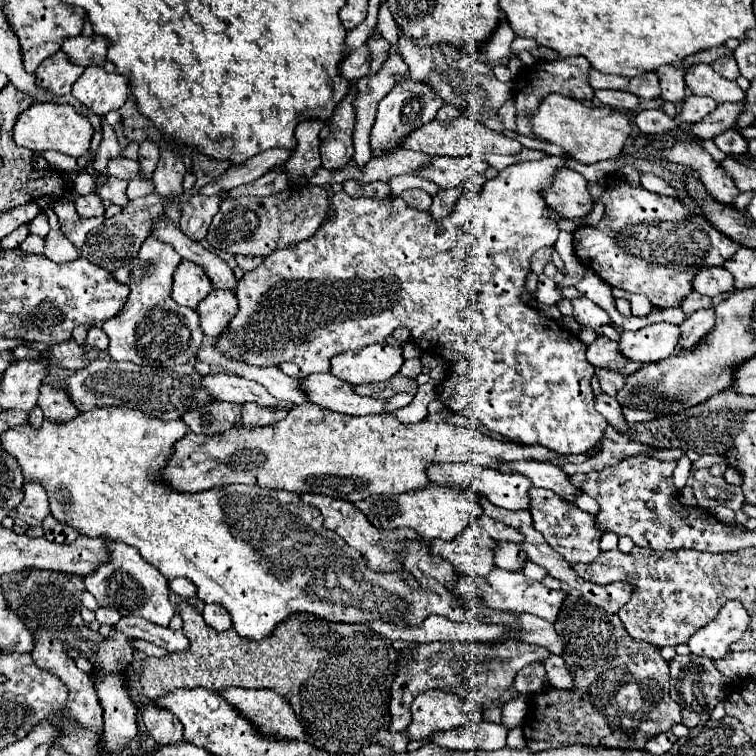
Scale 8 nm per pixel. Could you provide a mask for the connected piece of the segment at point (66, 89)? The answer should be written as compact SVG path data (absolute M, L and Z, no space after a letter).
M64 51L54 53L52 57L48 57L48 61L40 63L40 69L36 69L38 83L58 97L70 93L74 81L82 73L84 73L84 67L72 63Z

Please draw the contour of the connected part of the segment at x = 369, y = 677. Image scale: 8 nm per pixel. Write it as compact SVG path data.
M182 601L178 607L184 621L182 631L188 637L190 647L186 651L166 653L164 657L146 657L142 661L140 683L148 699L156 699L176 687L206 687L212 691L218 691L226 685L268 687L290 701L292 709L300 717L302 725L306 725L306 731L318 749L324 749L328 753L354 753L354 733L374 733L374 741L382 743L386 749L394 753L406 751L408 739L402 733L388 733L388 693L394 681L398 651L392 647L390 639L380 637L368 625L332 623L312 613L294 613L286 621L276 625L272 637L268 635L262 641L252 641L234 633L234 629L218 633L216 629L206 625L202 615L194 611L192 605L186 601Z

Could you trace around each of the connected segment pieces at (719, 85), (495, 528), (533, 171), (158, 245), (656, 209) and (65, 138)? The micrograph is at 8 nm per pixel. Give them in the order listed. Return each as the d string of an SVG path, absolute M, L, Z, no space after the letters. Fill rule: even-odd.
M710 65L690 67L684 79L686 79L686 87L692 95L706 95L718 103L744 99L744 91L738 87L738 83L720 77Z
M480 515L480 517L476 519L476 523L478 523L482 529L486 529L494 541L512 541L512 543L520 543L520 541L522 541L522 537L520 537L520 533L518 533L516 529L512 529L512 527L500 523L500 521L492 521L492 519L486 517L486 515Z
M552 155L552 157L540 159L540 161L524 161L524 163L508 165L494 179L486 181L480 193L476 193L476 195L464 193L454 203L452 213L442 219L434 219L430 215L430 211L418 211L414 207L408 207L402 197L390 195L380 201L380 199L354 199L354 197L346 195L344 191L336 193L330 201L334 207L334 217L330 217L316 231L314 237L300 241L296 245L290 245L286 249L276 249L274 253L264 257L264 261L256 269L244 273L244 277L236 285L238 313L232 317L232 321L228 323L224 333L218 335L218 339L214 343L216 349L220 349L220 353L232 361L246 361L248 365L256 365L256 367L272 367L272 365L290 361L300 367L300 373L304 377L308 377L312 373L328 373L332 355L344 353L348 349L362 349L362 347L368 347L374 343L384 343L386 337L392 335L394 329L406 327L406 329L410 329L412 339L422 347L424 353L436 353L436 355L444 357L446 361L450 361L452 377L442 383L440 399L454 413L472 417L472 419L480 421L486 429L500 433L516 443L524 443L524 445L538 443L556 453L584 453L584 451L594 449L600 443L600 439L604 439L604 431L606 431L608 423L594 409L594 393L590 387L594 367L588 365L586 345L578 337L574 337L570 331L566 331L558 321L550 321L544 315L540 315L538 309L528 307L520 297L522 291L526 289L526 277L532 273L530 257L540 247L554 245L554 241L556 241L556 225L552 225L550 221L544 221L546 203L544 203L540 191L552 183L552 175L562 163L564 163L562 157Z
M148 237L130 267L118 267L112 271L112 277L130 289L128 301L120 313L102 323L102 329L110 337L108 355L112 361L132 361L148 367L174 367L196 357L204 339L200 315L170 299L172 275L180 261L180 255L170 245L156 241L156 237ZM138 263L148 265L148 269L138 269Z
M614 177L590 183L588 191L594 203L602 199L604 219L598 225L580 223L574 229L578 259L608 285L646 295L654 307L680 307L696 273L708 265L724 265L740 247L706 217L692 215L684 203L674 203L672 197L660 197Z
M48 101L48 103L34 103L26 111L22 111L14 123L12 135L14 135L16 145L32 149L32 151L54 149L72 157L80 157L90 149L94 129L88 117L78 115L78 111L72 105L60 105L60 103Z

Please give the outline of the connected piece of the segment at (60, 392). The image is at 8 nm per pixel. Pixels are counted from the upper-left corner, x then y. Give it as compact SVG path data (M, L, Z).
M44 383L40 387L38 405L44 411L44 417L50 421L70 421L78 415L76 405L72 403L68 391L60 387L60 383Z

